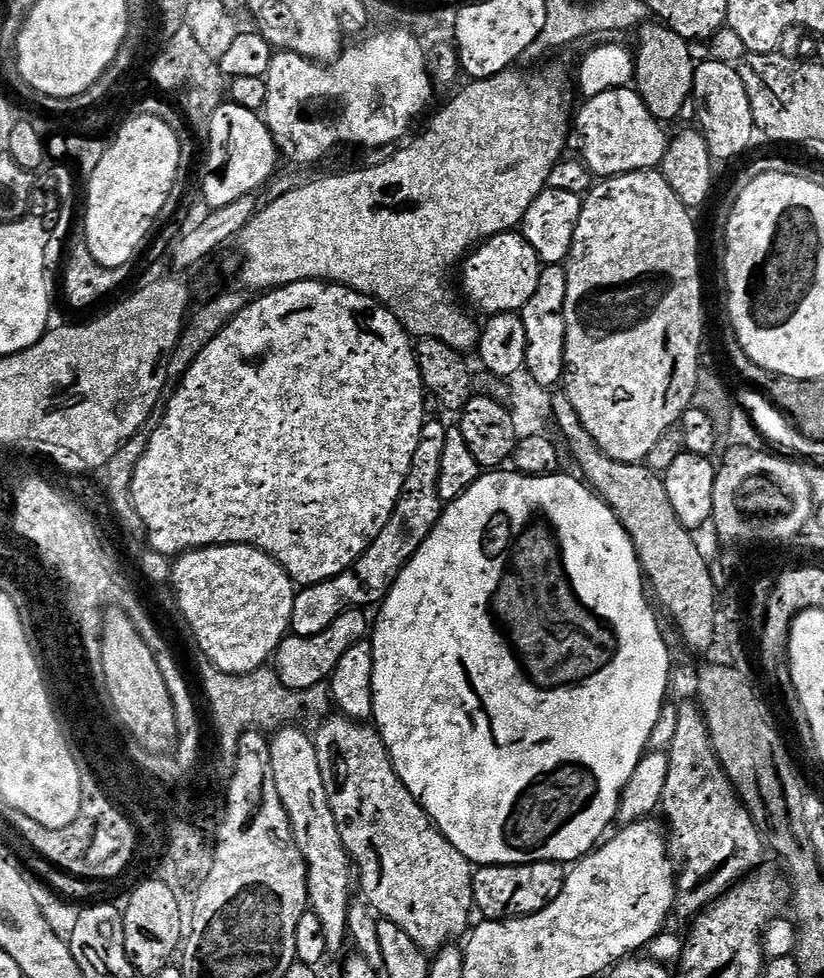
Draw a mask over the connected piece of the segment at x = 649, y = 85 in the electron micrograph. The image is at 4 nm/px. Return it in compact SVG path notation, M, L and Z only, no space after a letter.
M648 22L639 29L640 45L634 48L634 87L650 114L661 122L679 121L682 102L692 96L697 61L691 58L691 46L678 33L660 22Z

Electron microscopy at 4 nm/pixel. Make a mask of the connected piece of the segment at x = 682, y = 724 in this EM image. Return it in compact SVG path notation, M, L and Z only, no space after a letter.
M681 703L678 708L678 726L675 727L673 742L666 749L670 774L666 774L666 790L662 801L663 819L670 833L670 844L675 855L684 859L678 868L675 907L687 918L695 918L724 895L733 884L744 879L757 869L760 859L766 853L766 840L761 829L752 818L737 789L728 781L728 774L720 765L716 751L712 749L712 739L704 714L695 703Z

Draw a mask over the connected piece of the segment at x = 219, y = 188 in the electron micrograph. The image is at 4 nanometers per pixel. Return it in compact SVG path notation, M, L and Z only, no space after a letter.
M225 102L214 110L214 118L208 124L208 157L204 160L204 173L199 173L200 192L215 210L238 202L238 198L259 193L259 188L276 172L278 149L270 130L257 113L242 106Z

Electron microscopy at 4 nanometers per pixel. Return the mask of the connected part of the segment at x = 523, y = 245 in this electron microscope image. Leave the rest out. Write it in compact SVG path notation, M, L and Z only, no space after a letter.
M519 231L491 236L483 244L477 244L462 261L464 273L460 276L460 284L464 287L463 299L477 313L519 313L526 306L526 302L530 302L534 290L538 290L541 267L534 246L530 246L528 239Z

